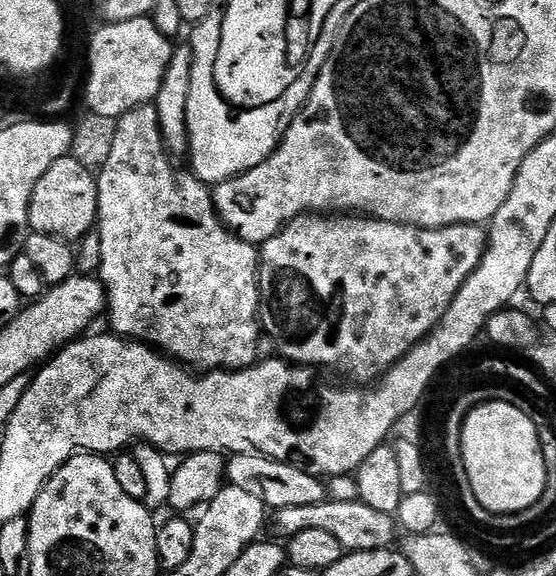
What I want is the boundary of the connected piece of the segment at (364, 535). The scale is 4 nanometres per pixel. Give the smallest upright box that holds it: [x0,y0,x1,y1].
[276,499,399,552]

